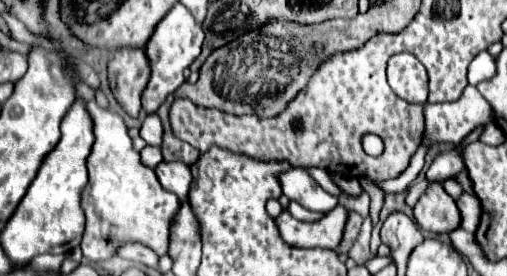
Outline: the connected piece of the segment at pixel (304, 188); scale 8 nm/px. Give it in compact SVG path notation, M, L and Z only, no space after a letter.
M306 168L284 170L278 174L278 182L284 196L296 200L308 210L330 212L338 204L338 198L328 194L318 182L314 182L314 178L308 174Z

